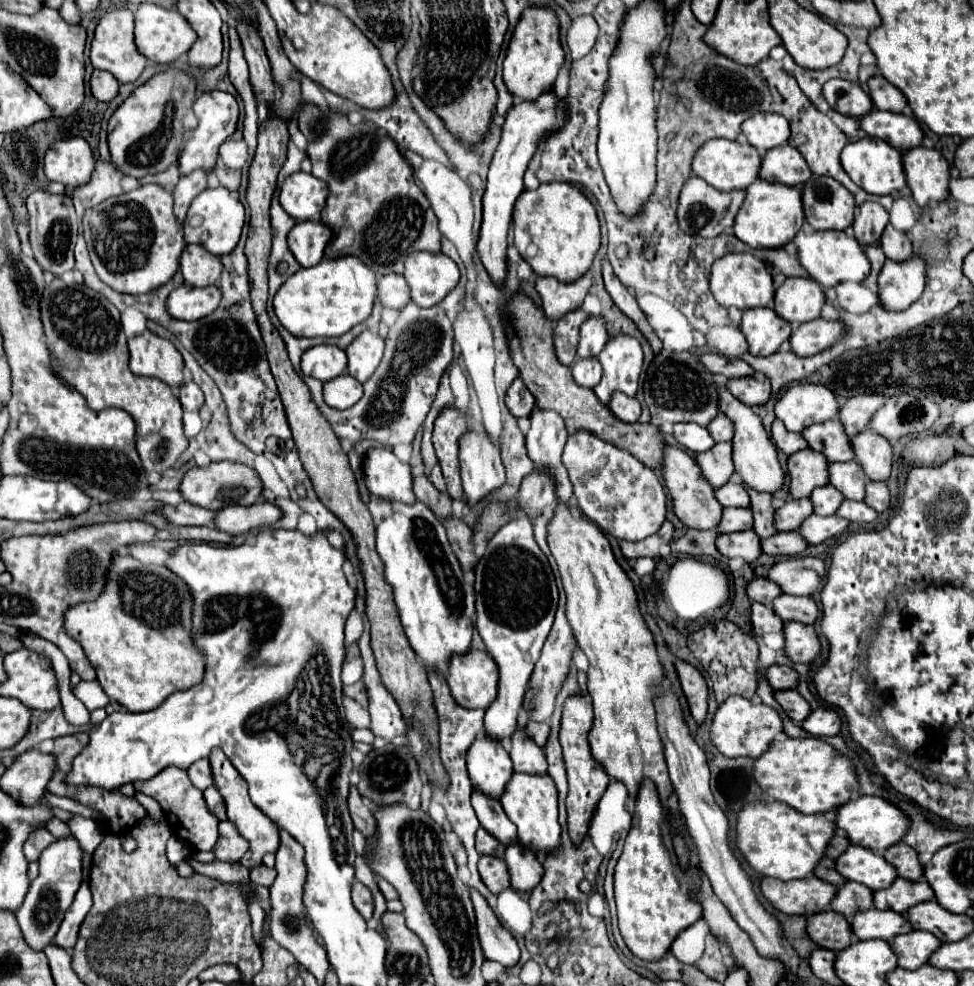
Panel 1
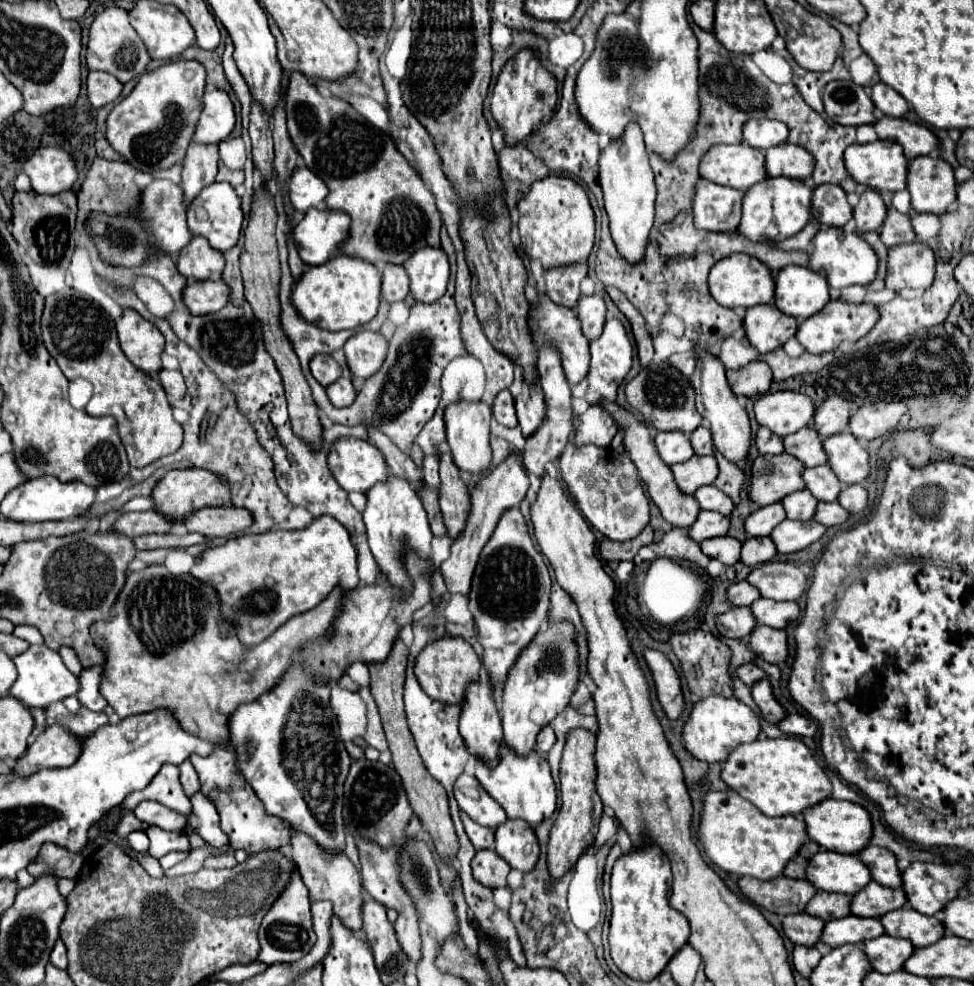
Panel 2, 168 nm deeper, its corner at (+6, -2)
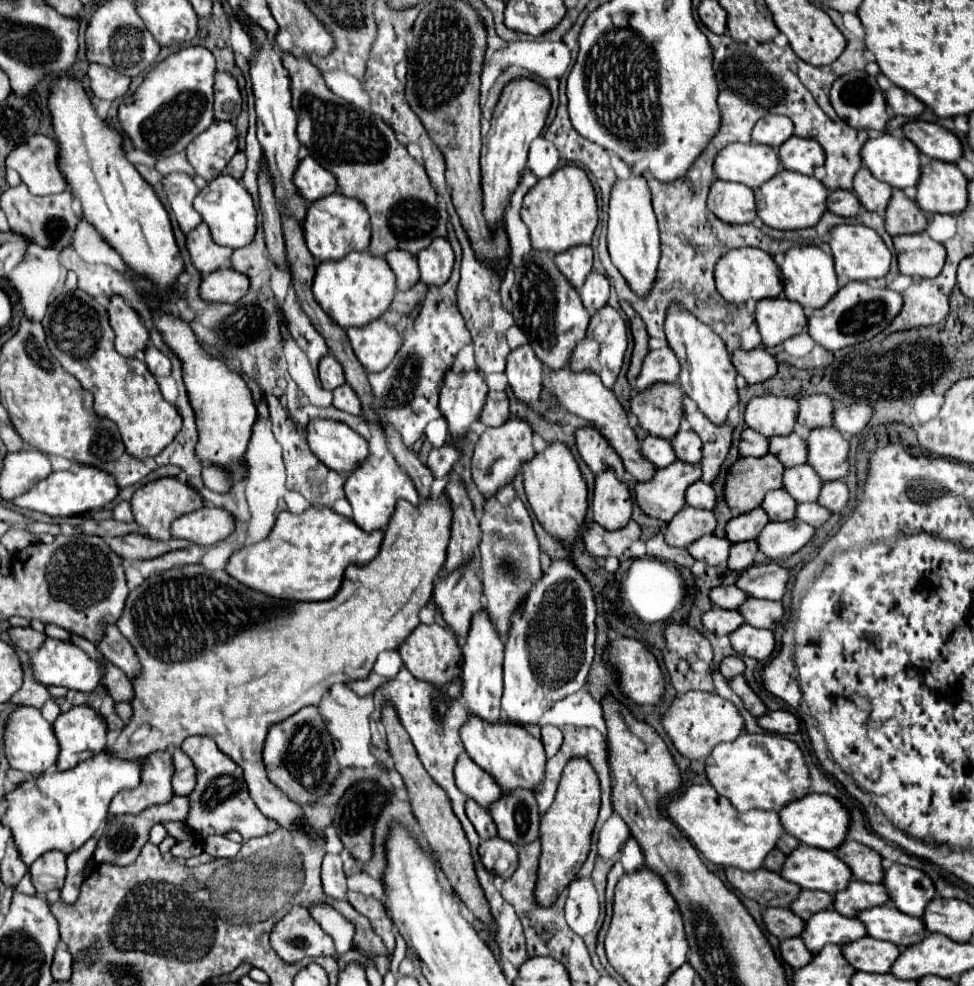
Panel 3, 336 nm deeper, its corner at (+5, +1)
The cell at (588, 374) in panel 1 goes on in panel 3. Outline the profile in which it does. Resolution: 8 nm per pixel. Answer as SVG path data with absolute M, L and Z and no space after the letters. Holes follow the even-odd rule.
M531 250L513 268L515 284L511 288L511 300L513 300L511 314L519 330L527 336L529 346L535 350L537 358L545 366L561 370L569 364L569 356L575 344L581 338L585 338L585 330L591 316L583 308L577 290L559 272L553 256L555 256L553 252Z

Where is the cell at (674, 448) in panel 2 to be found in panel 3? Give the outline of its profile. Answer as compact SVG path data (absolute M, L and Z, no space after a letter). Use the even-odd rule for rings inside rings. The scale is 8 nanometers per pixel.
M647 436L641 442L641 456L645 456L645 460L655 464L655 468L665 468L677 460L671 444L657 436Z

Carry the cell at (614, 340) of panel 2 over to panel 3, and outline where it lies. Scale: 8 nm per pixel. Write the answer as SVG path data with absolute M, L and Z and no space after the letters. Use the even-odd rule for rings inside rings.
M605 304L603 308L599 308L599 312L595 312L591 316L591 322L589 322L589 328L587 328L587 336L575 346L575 352L571 352L569 368L573 372L591 370L591 372L595 372L601 378L601 382L607 388L611 388L615 384L615 380L617 380L619 370L621 370L625 350L627 350L625 320L619 316L619 312L615 312L609 304Z

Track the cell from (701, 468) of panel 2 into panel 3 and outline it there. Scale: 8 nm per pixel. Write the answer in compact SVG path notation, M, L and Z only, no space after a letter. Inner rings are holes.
M677 460L667 468L659 468L651 480L637 482L635 502L647 516L669 522L685 506L687 486L699 478L699 464L683 464Z

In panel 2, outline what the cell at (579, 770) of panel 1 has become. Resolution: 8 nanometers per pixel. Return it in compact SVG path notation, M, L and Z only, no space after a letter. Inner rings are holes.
M574 729L566 737L566 747L560 763L562 807L558 811L558 817L550 831L550 841L548 841L548 869L550 869L550 875L556 879L576 865L582 851L594 845L594 837L598 833L598 821L604 805L594 787L594 777L596 777L596 765L592 757L594 745L596 745L596 733L588 729Z

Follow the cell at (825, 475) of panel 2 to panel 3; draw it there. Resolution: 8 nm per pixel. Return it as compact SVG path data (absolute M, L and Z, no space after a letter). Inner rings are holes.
M809 464L787 468L783 472L783 490L787 490L795 502L815 502L821 486L823 480L819 480L817 472L809 468Z

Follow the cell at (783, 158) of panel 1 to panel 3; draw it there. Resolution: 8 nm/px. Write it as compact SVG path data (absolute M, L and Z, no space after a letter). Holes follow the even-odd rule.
M791 136L785 144L781 144L779 158L785 170L801 172L807 176L813 176L813 170L817 166L823 166L825 162L821 144L815 140L799 138L799 136Z

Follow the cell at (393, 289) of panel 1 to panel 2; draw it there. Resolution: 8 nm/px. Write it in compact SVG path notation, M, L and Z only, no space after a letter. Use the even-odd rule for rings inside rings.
M386 265L382 271L382 299L388 303L404 301L408 295L408 275L402 265Z

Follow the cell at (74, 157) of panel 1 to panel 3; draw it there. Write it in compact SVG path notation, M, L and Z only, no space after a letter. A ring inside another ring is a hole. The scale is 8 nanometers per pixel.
M35 134L25 144L13 148L5 164L19 172L21 180L35 196L67 190L67 182L57 168L57 144L43 134Z

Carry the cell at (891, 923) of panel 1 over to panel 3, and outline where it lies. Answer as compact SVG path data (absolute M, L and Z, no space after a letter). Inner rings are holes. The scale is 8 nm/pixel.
M835 910L827 912L817 912L811 916L811 920L805 922L805 928L801 932L801 940L805 946L815 954L819 952L825 944L847 944L847 942L827 942L827 940L859 940L867 934L865 926L857 918L845 918ZM819 940L825 944L819 946Z

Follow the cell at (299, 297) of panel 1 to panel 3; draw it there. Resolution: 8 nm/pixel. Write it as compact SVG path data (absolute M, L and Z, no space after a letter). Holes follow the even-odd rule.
M349 252L343 260L329 260L329 262L321 262L317 266L315 272L315 282L313 282L313 294L315 300L321 304L321 308L341 326L341 328L361 328L369 322L373 322L375 318L383 316L389 306L391 300L395 296L395 274L391 272L387 260L383 256L371 256L371 252Z

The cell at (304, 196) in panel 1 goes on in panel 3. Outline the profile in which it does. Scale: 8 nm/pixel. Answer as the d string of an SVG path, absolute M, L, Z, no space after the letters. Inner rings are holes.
M307 156L295 172L295 186L307 202L315 202L327 194L333 194L337 190L337 180L313 156Z

